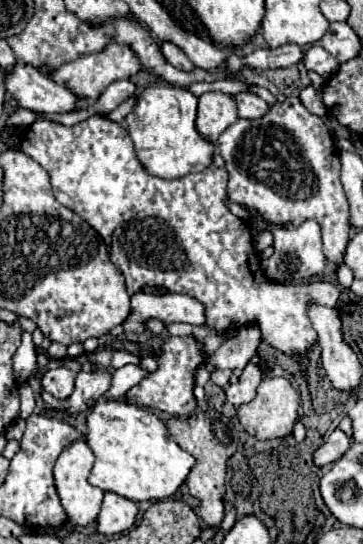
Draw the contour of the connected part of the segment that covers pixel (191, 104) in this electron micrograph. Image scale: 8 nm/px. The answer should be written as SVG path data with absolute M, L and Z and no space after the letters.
M171 84L145 88L137 96L137 102L125 120L129 126L129 136L135 144L137 158L151 176L181 178L191 172L201 172L211 164L215 144L207 142L197 132L195 112L197 98L185 88L177 88Z

